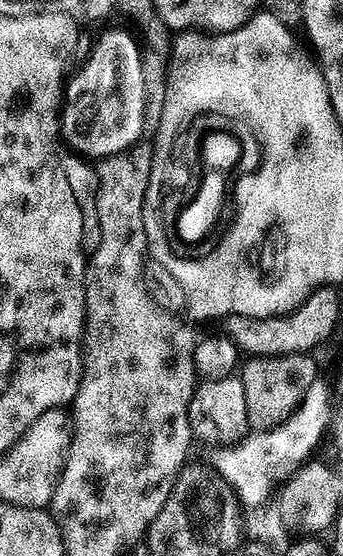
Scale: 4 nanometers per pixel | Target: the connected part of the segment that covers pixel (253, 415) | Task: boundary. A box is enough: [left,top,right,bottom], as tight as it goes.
[238,354,318,431]

